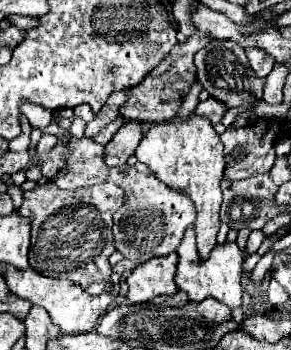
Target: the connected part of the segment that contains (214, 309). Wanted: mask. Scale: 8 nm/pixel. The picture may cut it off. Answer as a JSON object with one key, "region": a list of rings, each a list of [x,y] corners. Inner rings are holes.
{"region":[[[207,298],[207,300],[199,302],[197,312],[199,312],[203,318],[211,320],[211,322],[225,322],[225,320],[231,318],[231,308],[223,306],[223,304],[217,302],[215,298]]]}

